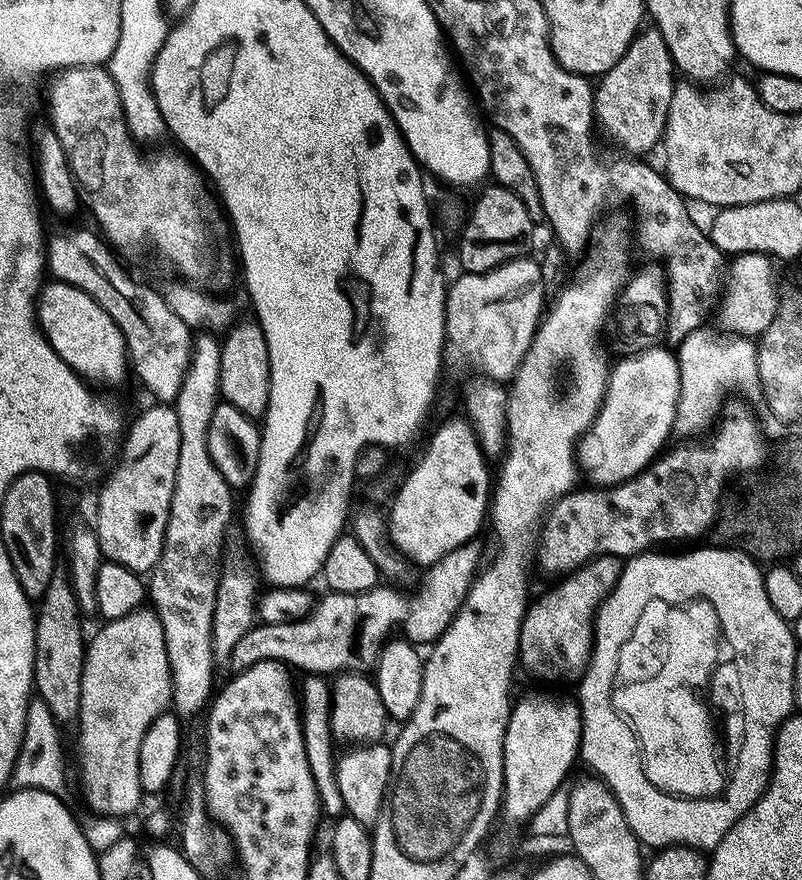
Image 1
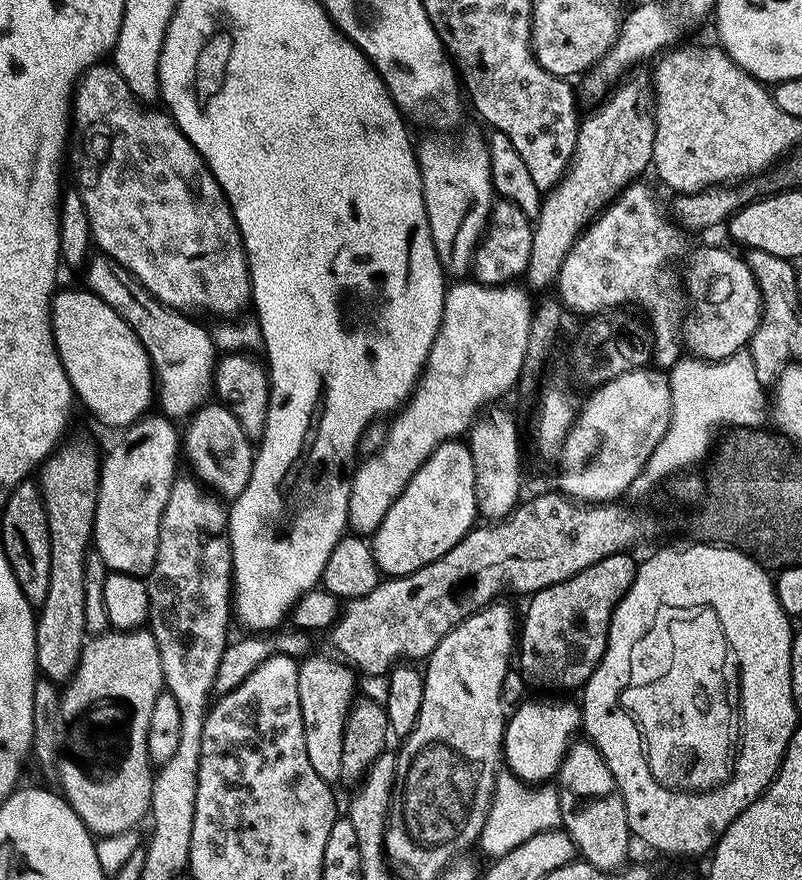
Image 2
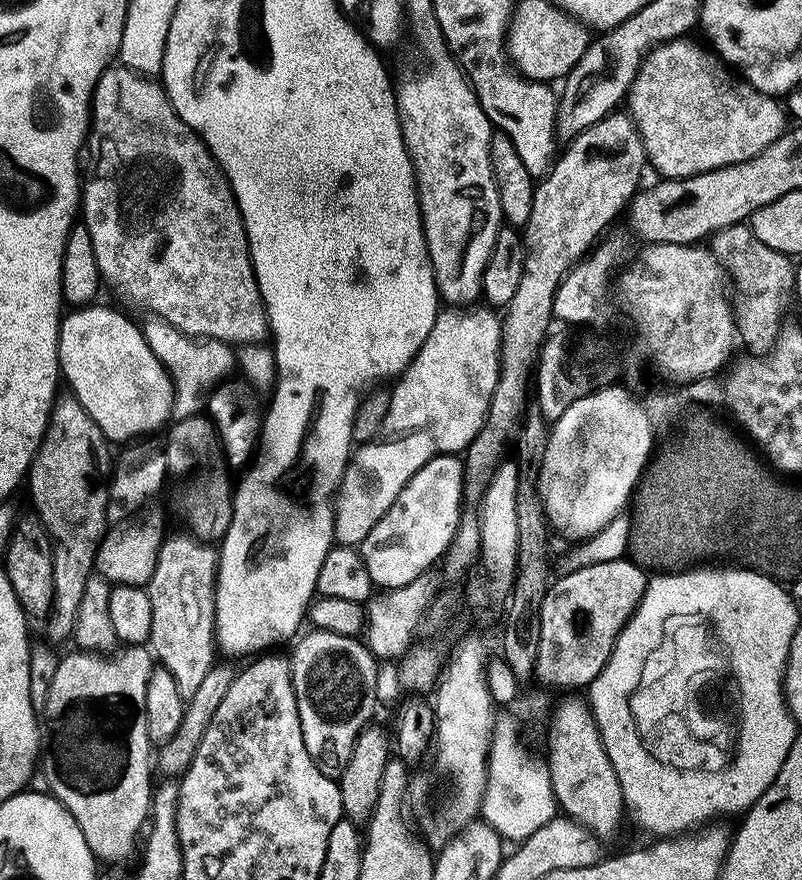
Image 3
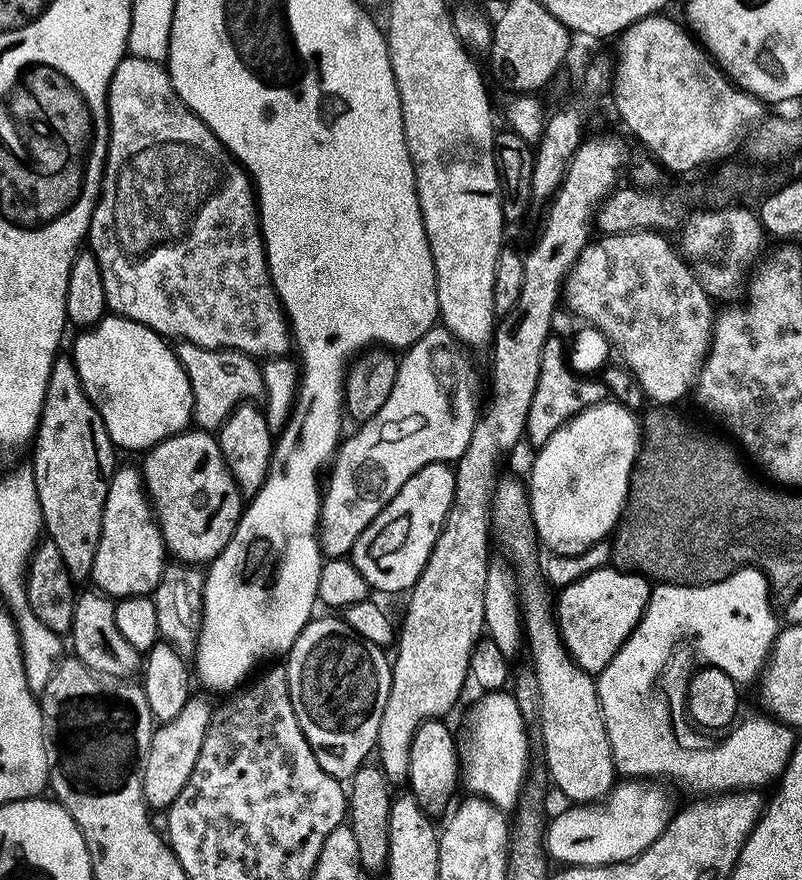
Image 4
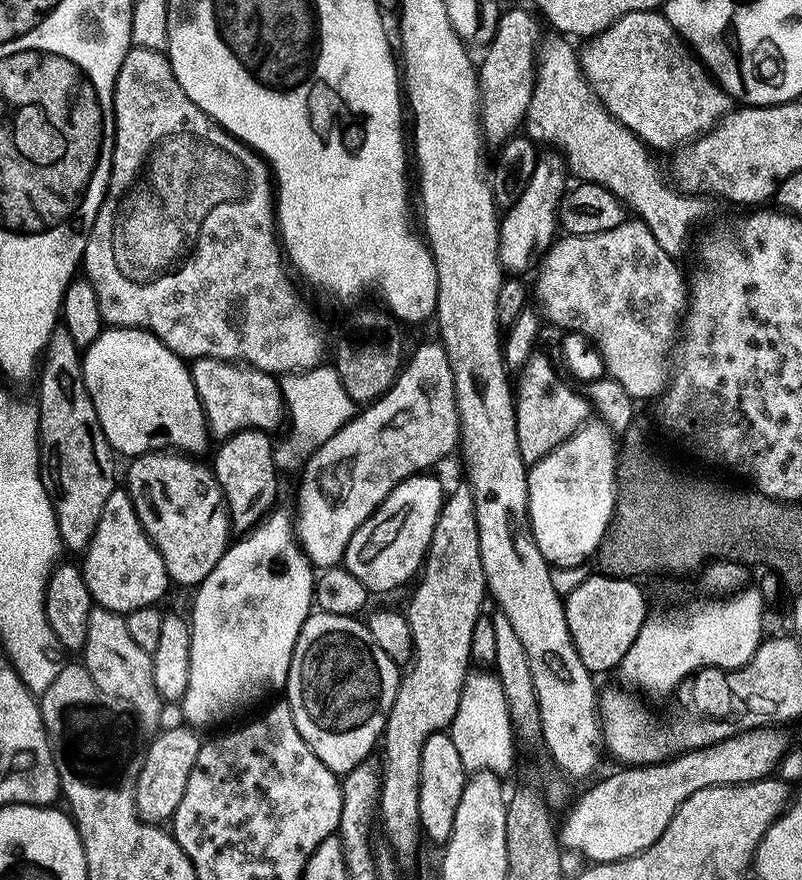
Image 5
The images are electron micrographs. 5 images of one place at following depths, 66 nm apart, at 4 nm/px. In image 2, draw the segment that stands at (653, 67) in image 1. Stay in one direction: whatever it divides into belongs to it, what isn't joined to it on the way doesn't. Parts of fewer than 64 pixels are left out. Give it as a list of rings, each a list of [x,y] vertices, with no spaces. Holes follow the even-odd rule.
[[[647,71],[639,72],[629,75],[599,108],[589,111],[581,119],[578,142],[568,171],[564,173],[564,177],[558,181],[555,188],[543,197],[540,213],[534,221],[532,249],[530,250],[530,262],[526,273],[529,289],[551,289],[556,281],[556,275],[562,270],[562,262],[566,262],[566,254],[570,250],[570,246],[574,246],[574,242],[580,237],[580,233],[593,220],[597,219],[629,184],[639,181],[643,177],[640,175],[652,168],[654,134],[656,133],[654,93],[649,73]]]

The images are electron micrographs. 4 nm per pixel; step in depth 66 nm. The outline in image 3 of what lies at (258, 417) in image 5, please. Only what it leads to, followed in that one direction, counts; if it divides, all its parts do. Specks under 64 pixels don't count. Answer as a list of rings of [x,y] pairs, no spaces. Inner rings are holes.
[[[155,318],[143,321],[142,327],[150,350],[154,350],[158,362],[162,362],[168,377],[172,379],[172,388],[176,391],[176,401],[172,407],[175,419],[185,420],[201,415],[209,407],[213,392],[233,375],[237,367],[233,345],[187,336],[182,330],[170,326],[170,322]]]

